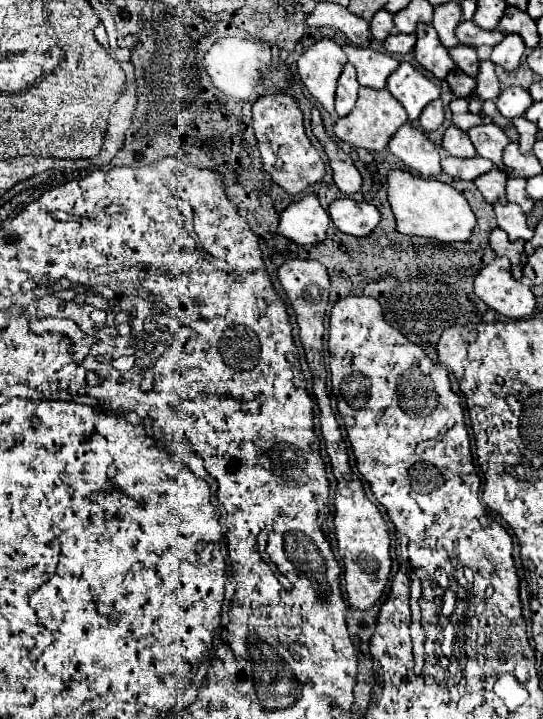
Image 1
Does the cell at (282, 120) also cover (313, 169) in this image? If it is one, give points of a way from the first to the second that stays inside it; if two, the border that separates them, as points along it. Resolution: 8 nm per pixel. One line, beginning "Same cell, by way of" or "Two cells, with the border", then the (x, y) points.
Same cell, by way of (312, 170)

